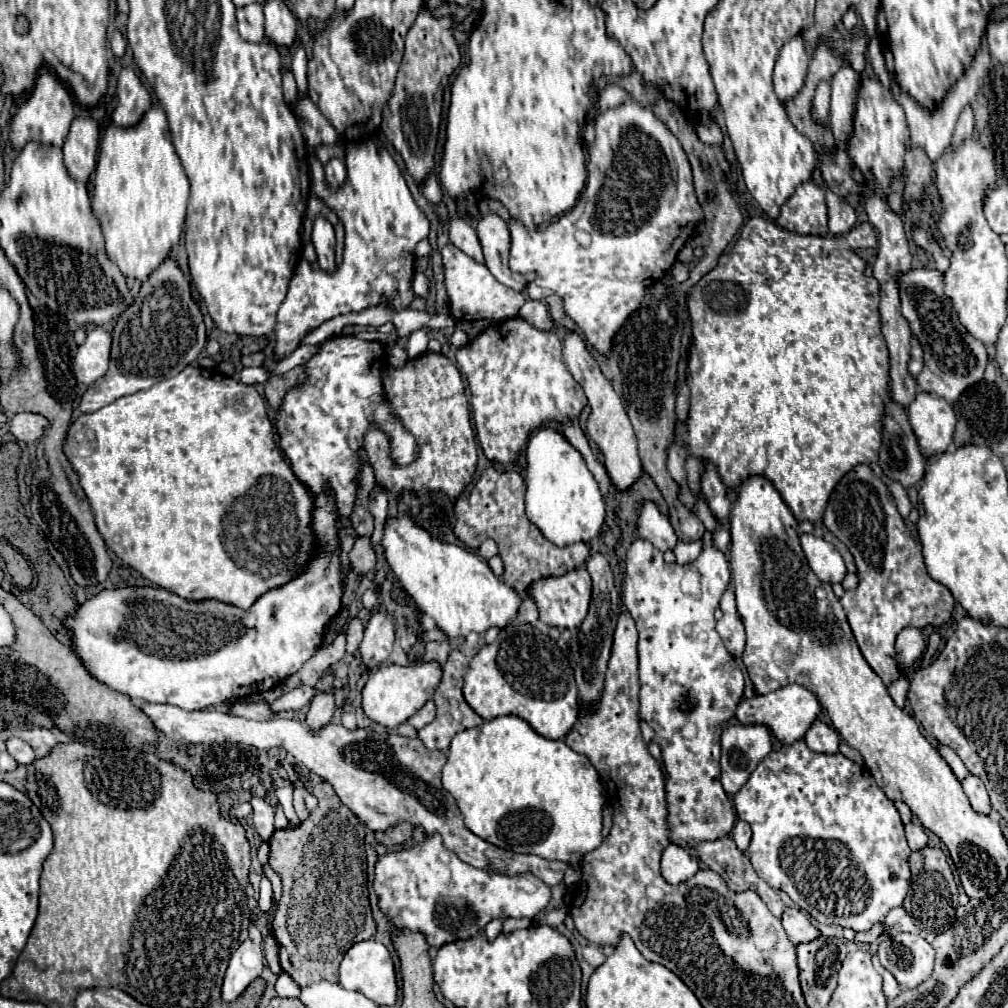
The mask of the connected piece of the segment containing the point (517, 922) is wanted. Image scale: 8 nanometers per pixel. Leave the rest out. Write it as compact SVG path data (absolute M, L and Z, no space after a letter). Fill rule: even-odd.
M503 919L503 931L511 933L515 929L525 929L529 927L533 921L531 919Z

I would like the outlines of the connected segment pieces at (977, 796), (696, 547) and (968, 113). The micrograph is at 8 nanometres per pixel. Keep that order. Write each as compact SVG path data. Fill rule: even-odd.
M969 773L969 775L961 781L961 787L963 787L965 795L967 795L969 801L971 801L971 807L973 807L977 813L991 813L987 789L985 789L985 785L981 783L981 779L977 779L977 775L971 775L971 773Z
M703 539L699 541L691 541L691 543L683 543L679 541L675 547L675 555L677 555L677 563L679 565L687 565L691 561L695 561L699 557L699 553L703 551Z
M965 107L959 121L957 121L957 127L955 127L955 133L953 133L953 145L957 145L961 139L969 137L973 133L973 125L975 125L975 115L973 115L973 109L971 107Z

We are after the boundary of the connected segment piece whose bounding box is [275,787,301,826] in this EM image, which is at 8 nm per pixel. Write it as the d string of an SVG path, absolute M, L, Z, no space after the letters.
M291 787L277 788L275 790L275 795L278 798L278 801L280 801L289 822L292 822L298 826L301 821L295 813L293 807L293 789Z

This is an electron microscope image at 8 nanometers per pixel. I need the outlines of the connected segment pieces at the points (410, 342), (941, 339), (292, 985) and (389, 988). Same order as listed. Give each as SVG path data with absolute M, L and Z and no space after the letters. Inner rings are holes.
M423 329L411 333L409 339L407 339L407 353L409 353L409 357L417 359L417 355L425 355L427 353L427 341L429 341L429 337L427 337L427 333Z
M915 267L897 275L897 287L901 295L901 315L911 327L911 335L921 343L925 367L917 377L923 391L935 393L949 403L953 403L965 387L983 379L987 365L985 345L965 331L963 323L957 319L957 311L951 299L943 293L945 279L943 273L929 267Z
M285 971L277 975L275 991L277 991L277 997L299 997L301 995L301 987Z
M367 939L361 943L355 943L343 957L339 967L339 983L349 991L359 991L367 999L375 1001L377 1005L395 1005L397 1001L397 979L395 979L395 967L391 961L391 955L387 947L375 939Z

